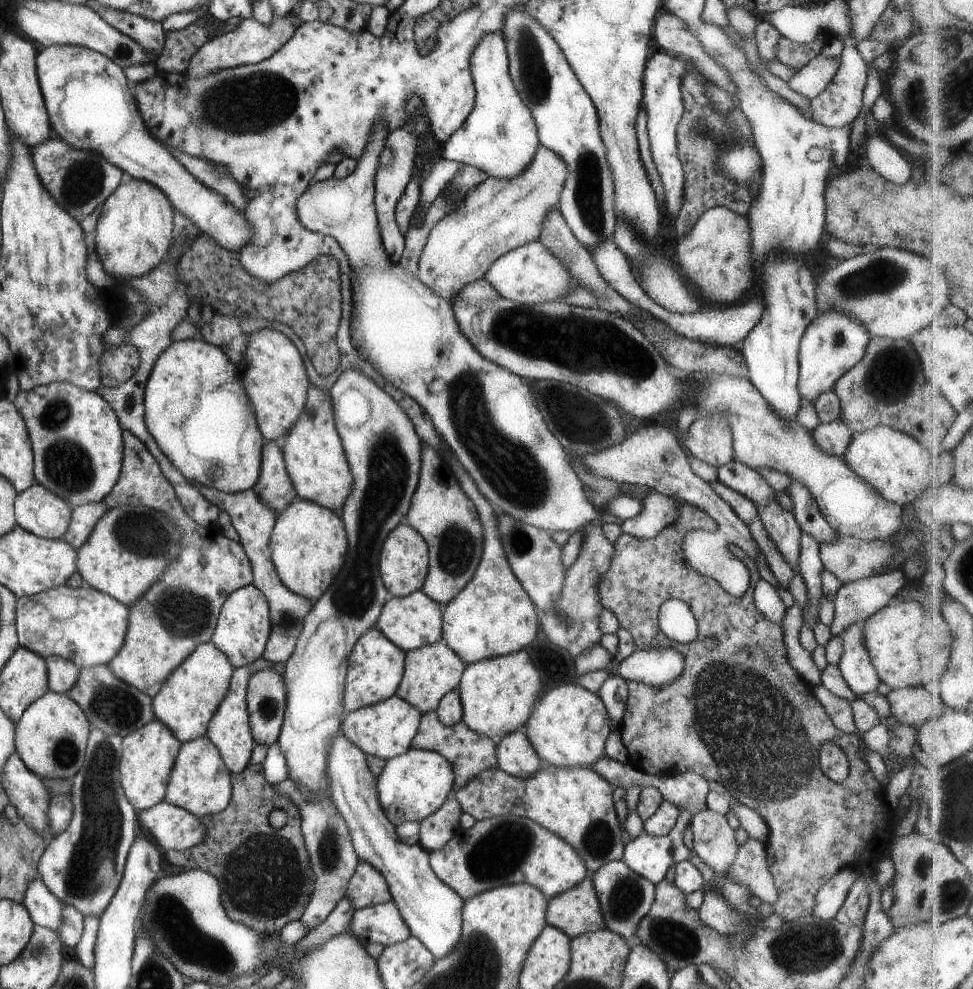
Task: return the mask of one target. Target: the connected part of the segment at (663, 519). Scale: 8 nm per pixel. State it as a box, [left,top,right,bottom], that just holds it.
[621,493,680,538]

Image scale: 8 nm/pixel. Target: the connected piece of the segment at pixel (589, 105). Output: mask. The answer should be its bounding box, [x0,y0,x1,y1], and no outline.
[502,6,617,251]

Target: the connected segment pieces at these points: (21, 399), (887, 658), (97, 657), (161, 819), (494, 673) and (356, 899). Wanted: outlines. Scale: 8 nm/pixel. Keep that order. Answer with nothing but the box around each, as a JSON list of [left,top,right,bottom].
[[13,381,125,508],[863,600,954,689],[15,585,129,668],[138,802,207,851],[456,649,540,744],[345,860,393,910]]

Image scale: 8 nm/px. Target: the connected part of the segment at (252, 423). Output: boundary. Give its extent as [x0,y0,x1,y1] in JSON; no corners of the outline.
[144,340,264,493]

